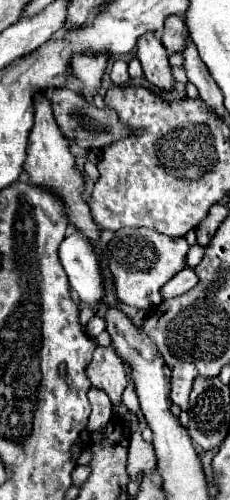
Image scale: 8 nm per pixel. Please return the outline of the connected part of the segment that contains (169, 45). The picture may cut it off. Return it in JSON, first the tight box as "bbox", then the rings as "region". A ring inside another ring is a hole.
{"bbox":[162,16,186,52],"region":[[[178,16],[166,18],[164,30],[162,30],[162,44],[168,52],[184,52],[186,38],[184,38],[184,20]]]}

